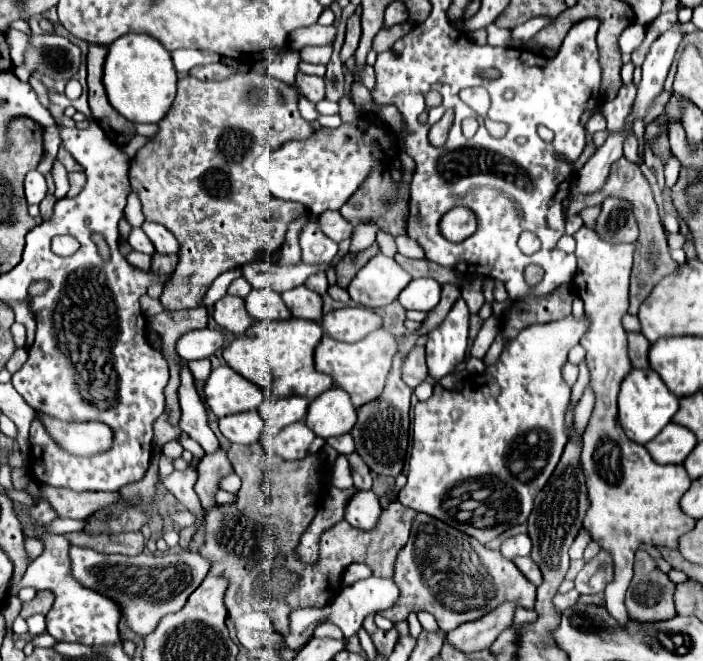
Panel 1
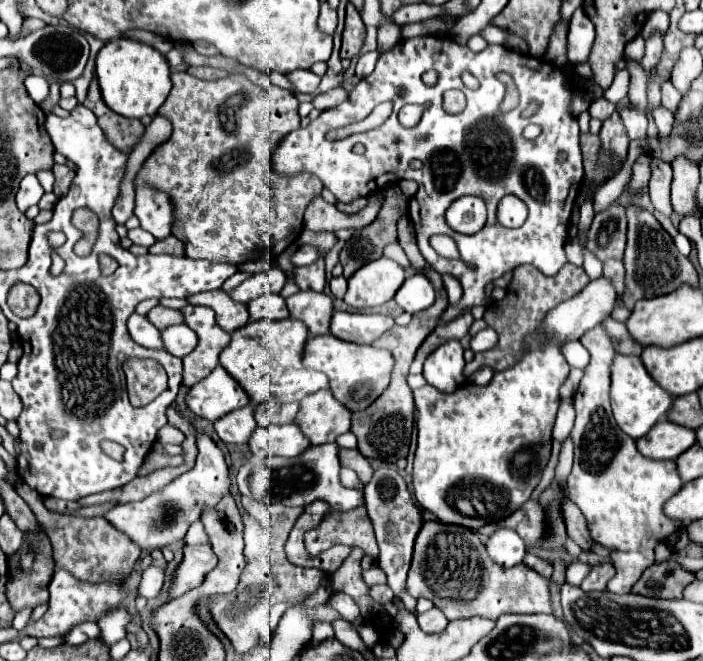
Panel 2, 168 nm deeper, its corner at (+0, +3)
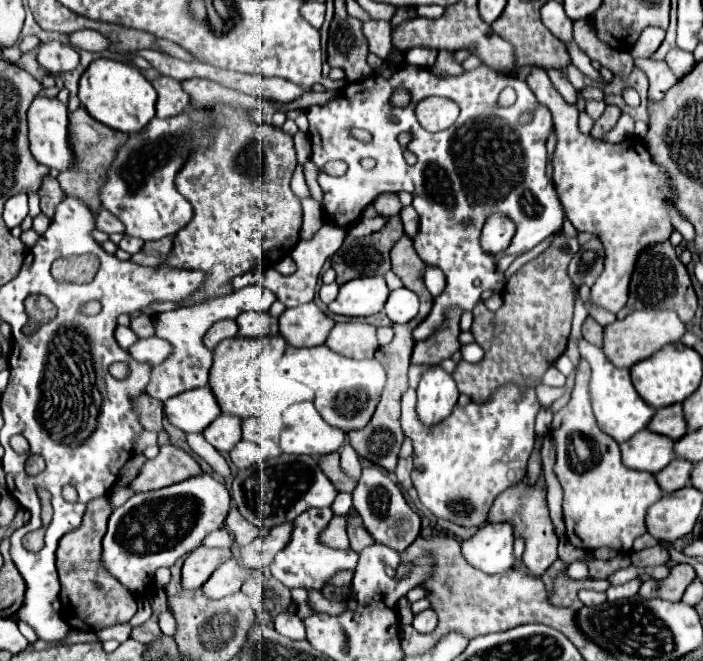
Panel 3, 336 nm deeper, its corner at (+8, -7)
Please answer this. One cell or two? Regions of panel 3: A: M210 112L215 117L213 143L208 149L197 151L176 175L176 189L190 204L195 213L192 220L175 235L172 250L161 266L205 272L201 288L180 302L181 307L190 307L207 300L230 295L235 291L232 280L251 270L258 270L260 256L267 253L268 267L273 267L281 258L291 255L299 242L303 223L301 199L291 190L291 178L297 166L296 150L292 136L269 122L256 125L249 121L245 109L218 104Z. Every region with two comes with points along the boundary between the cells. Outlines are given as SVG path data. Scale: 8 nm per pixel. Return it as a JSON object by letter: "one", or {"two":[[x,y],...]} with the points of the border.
{"A":"one"}

